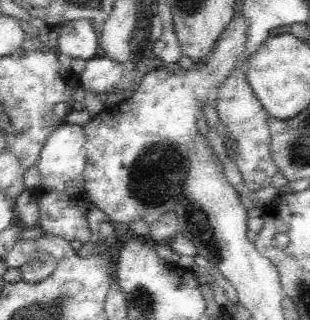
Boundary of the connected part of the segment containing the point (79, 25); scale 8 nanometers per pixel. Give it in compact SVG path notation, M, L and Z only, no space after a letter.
M72 20L56 25L58 33L58 53L65 53L72 59L92 59L96 55L99 39L92 22L89 20Z

